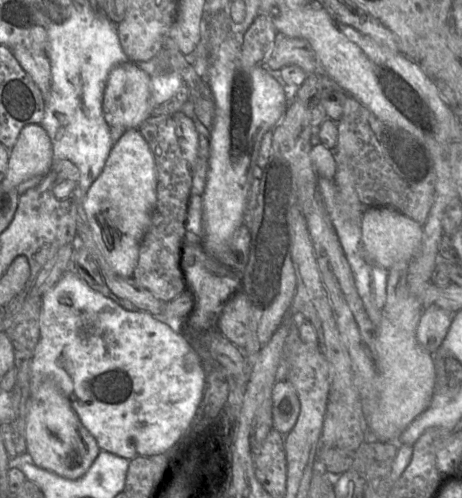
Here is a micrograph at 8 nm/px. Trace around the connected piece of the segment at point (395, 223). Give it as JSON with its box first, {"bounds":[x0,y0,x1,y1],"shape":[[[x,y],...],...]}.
{"bounds":[361,207,422,270],"shape":[[[365,207],[361,227],[361,249],[364,257],[371,264],[387,270],[400,260],[412,259],[421,245],[422,226],[391,207]]]}

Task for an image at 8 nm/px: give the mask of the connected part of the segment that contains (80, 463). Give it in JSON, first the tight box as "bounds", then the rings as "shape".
{"bounds":[25,380,101,480],"shape":[[[51,380],[43,381],[30,396],[25,439],[27,454],[35,465],[71,480],[82,477],[101,451],[95,437],[81,423],[69,399]]]}

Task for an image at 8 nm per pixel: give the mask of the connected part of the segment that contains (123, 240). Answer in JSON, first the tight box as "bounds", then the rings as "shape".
{"bounds":[83,128,156,278],"shape":[[[138,128],[129,129],[114,143],[102,172],[89,187],[83,201],[83,208],[93,237],[107,264],[121,277],[132,278],[140,242],[150,226],[156,205],[156,188],[155,161],[151,149]]]}

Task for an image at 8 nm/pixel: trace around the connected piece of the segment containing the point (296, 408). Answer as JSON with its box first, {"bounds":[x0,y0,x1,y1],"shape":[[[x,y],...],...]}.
{"bounds":[271,381,300,435],"shape":[[[276,381],[271,390],[272,428],[282,435],[288,434],[294,427],[300,412],[300,401],[291,382]]]}

